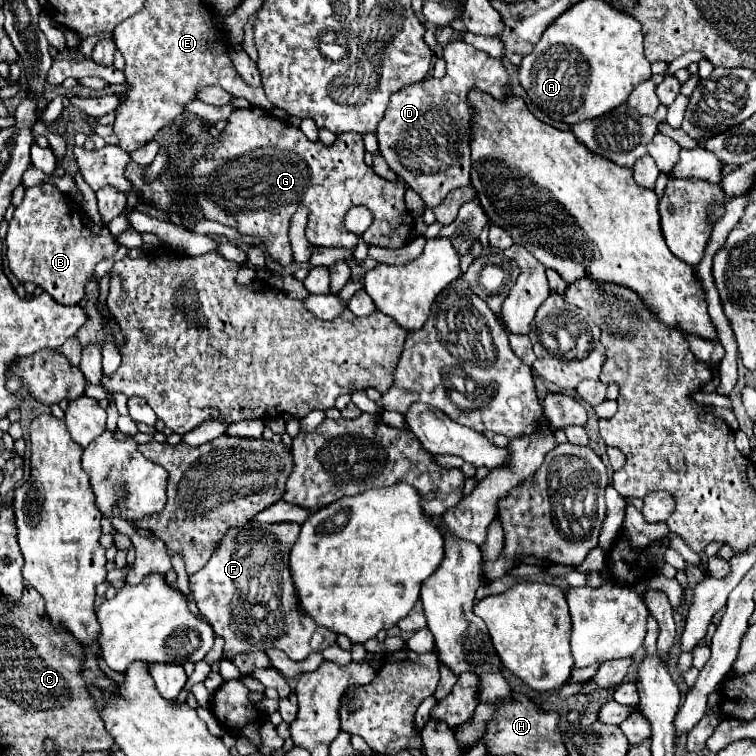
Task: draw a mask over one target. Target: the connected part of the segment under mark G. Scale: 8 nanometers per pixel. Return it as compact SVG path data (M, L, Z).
M251 106L247 110L235 110L229 116L221 138L213 138L213 142L207 144L205 154L199 156L187 172L185 182L177 182L173 166L161 172L153 182L147 182L143 176L147 166L135 164L133 160L127 164L127 180L133 184L133 192L139 194L145 206L181 214L177 200L183 200L185 204L195 206L207 220L261 238L271 258L281 266L287 266L293 262L287 236L291 214L301 206L309 208L305 236L313 246L353 250L359 238L343 228L343 216L355 204L363 204L373 212L373 224L361 236L365 244L401 248L411 242L413 222L405 206L407 184L403 180L391 182L381 178L365 164L363 156L365 146L361 134L343 132L337 134L331 146L325 146L321 140L311 142L301 128L291 122Z

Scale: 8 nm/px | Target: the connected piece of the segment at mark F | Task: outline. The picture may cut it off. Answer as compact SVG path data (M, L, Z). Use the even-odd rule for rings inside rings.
M295 522L235 526L221 538L209 562L197 574L189 576L191 596L199 612L213 626L215 634L225 640L225 660L269 648L283 650L291 660L303 660L311 652L335 644L337 634L323 630L323 626L315 624L313 618L307 618L307 614L299 610L299 596L291 582L289 566L289 552L299 530L301 524Z

